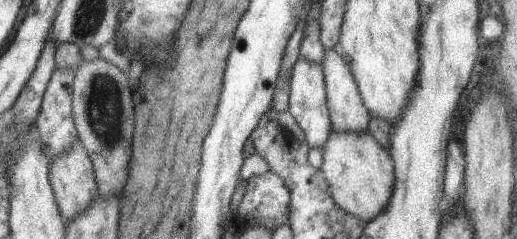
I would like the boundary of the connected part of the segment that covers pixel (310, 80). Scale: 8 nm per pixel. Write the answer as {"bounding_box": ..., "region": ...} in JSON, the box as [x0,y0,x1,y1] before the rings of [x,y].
{"bounding_box":[287,59,331,152],"region":[[[298,59],[294,62],[289,75],[289,93],[288,93],[287,111],[292,115],[298,127],[304,134],[307,145],[316,147],[322,152],[322,147],[328,139],[328,133],[331,129],[331,121],[326,105],[326,94],[324,78],[320,65],[310,63],[306,59]]]}

